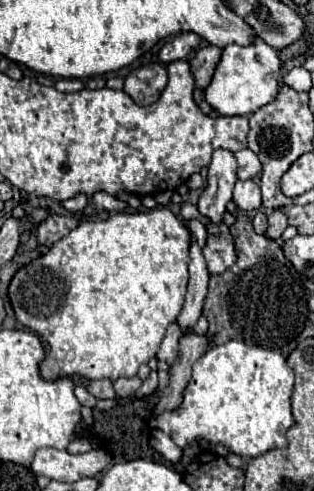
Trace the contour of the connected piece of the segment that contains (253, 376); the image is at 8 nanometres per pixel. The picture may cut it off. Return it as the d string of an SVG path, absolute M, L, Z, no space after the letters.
M227 341L225 345L213 345L205 355L201 355L193 365L193 377L183 393L183 403L177 411L165 411L151 417L155 429L163 429L173 437L173 441L183 449L189 443L195 443L197 437L221 443L229 447L231 453L241 457L257 457L269 449L287 447L285 433L295 423L291 415L291 393L293 393L293 369L287 365L287 359L273 351L255 345L245 345L243 341Z

